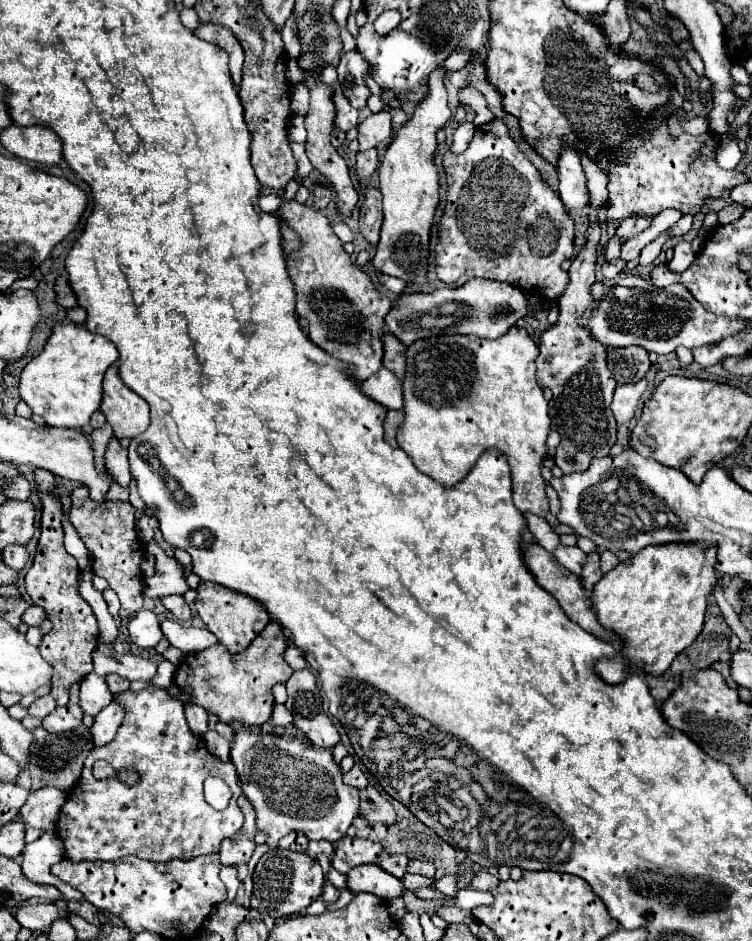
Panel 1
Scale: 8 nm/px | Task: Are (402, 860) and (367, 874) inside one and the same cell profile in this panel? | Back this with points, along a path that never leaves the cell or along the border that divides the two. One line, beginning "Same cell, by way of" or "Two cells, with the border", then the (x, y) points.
Two cells, with the border (380, 864), (380, 867), (382, 867), (382, 869), (385, 869), (386, 871), (388, 871), (388, 873), (395, 875), (398, 879), (404, 878)

